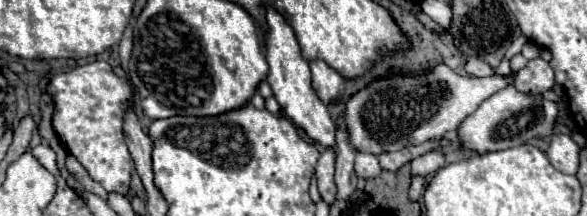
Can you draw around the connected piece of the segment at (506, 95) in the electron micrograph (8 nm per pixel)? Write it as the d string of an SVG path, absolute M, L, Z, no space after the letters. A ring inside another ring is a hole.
M508 85L488 97L470 117L464 119L458 129L460 145L466 149L474 149L476 153L500 151L522 145L538 135L550 135L546 133L546 129L552 129L558 111L560 105L556 101L546 101L542 95L526 95L516 91L514 85Z

